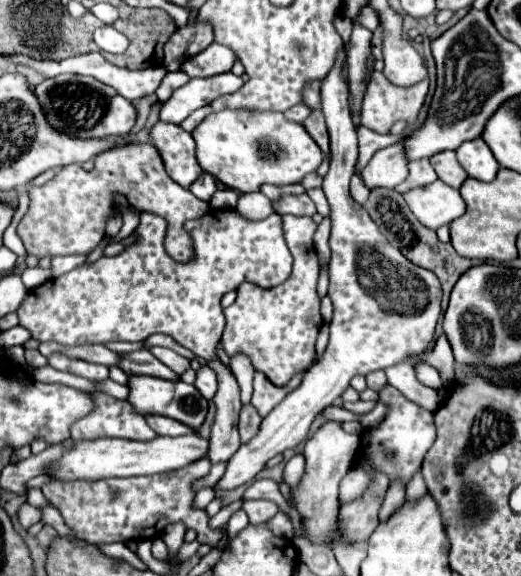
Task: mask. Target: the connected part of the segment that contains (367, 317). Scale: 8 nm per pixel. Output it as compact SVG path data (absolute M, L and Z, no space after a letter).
M345 47L343 51L337 53L337 65L329 71L329 75L321 81L321 111L325 115L327 127L329 127L329 137L331 137L331 167L329 173L323 177L323 193L331 205L331 261L329 261L329 299L333 303L333 319L329 323L329 345L325 351L325 359L321 357L305 375L303 383L287 393L287 397L263 419L261 431L253 441L247 445L241 445L239 451L233 455L233 459L227 461L227 469L223 477L217 481L215 491L229 491L239 485L249 483L263 467L265 463L283 453L285 449L293 449L299 441L307 437L307 431L313 423L313 419L329 407L341 393L349 387L349 381L359 373L367 375L377 369L385 369L389 365L395 365L399 361L405 361L417 353L423 353L429 349L433 343L433 333L437 319L441 315L441 285L439 279L433 271L417 267L413 261L405 259L397 247L393 247L387 237L379 231L379 227L373 223L369 213L349 195L349 179L355 173L355 163L357 163L357 133L351 123L351 113L349 113L349 89L347 81L343 77L343 67L345 67Z

